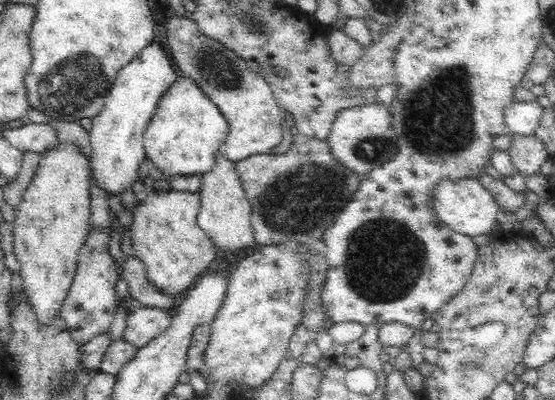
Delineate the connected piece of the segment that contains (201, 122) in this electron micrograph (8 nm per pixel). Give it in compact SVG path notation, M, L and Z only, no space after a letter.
M176 78L164 92L156 111L145 128L143 142L145 156L169 177L176 175L203 175L212 170L216 152L224 143L229 127L224 116L208 101L193 81Z

